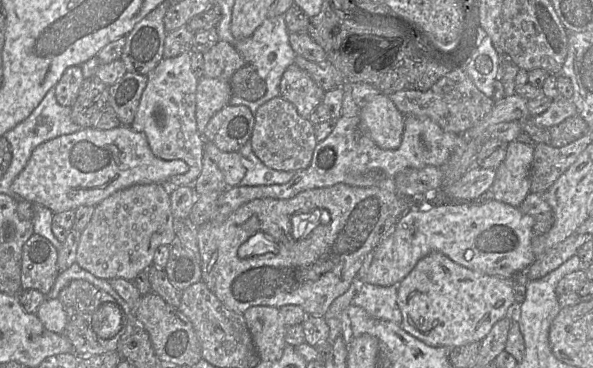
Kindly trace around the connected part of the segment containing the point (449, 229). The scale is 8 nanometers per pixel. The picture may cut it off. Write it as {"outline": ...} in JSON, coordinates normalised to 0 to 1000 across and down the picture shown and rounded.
{"outline":[[[835,541],[816,549],[757,549],[722,563],[705,557],[705,565],[683,579],[659,633],[629,679],[627,709],[612,766],[637,777],[671,774],[703,712],[727,685],[742,685],[767,715],[803,739],[862,755],[868,742],[885,739],[904,704],[897,682],[899,611],[901,595],[880,579],[875,563]]]}

